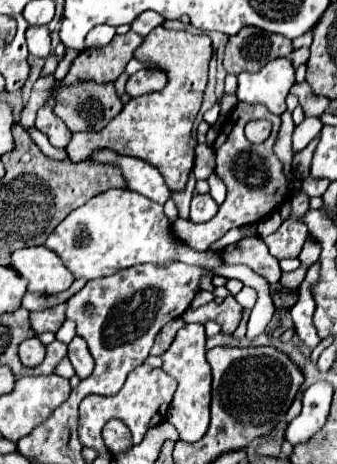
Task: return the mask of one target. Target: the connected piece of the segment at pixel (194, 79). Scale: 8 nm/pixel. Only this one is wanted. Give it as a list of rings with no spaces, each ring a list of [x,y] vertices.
[[[163,26],[155,28],[141,46],[133,52],[135,60],[155,62],[167,68],[169,84],[167,88],[145,94],[141,100],[129,100],[125,108],[101,130],[101,132],[77,132],[67,146],[67,154],[71,162],[85,162],[93,152],[109,148],[121,156],[131,156],[145,160],[155,166],[171,192],[183,192],[189,180],[189,172],[193,168],[195,154],[195,138],[193,138],[193,122],[199,114],[203,102],[203,90],[207,86],[207,68],[211,60],[211,38],[195,36],[191,32],[165,30]]]

